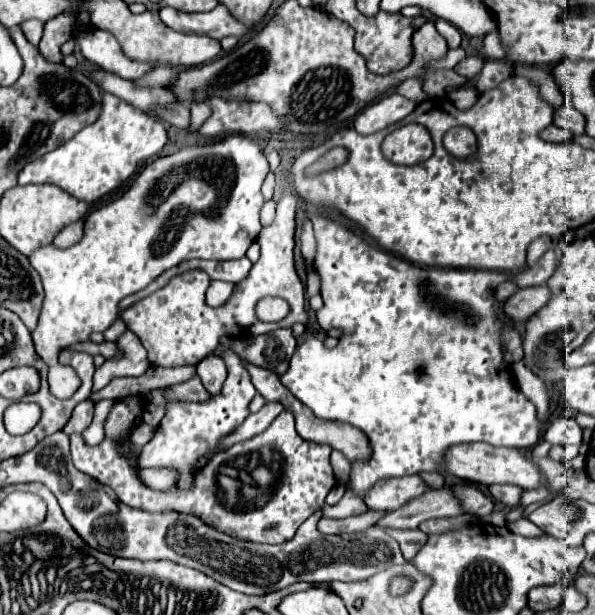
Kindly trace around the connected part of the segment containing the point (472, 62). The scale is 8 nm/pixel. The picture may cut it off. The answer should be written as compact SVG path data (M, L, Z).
M470 55L470 57L462 59L454 69L456 69L458 75L462 75L462 77L466 77L466 79L474 79L474 77L480 73L482 65L484 65L484 57L480 57L480 55Z

